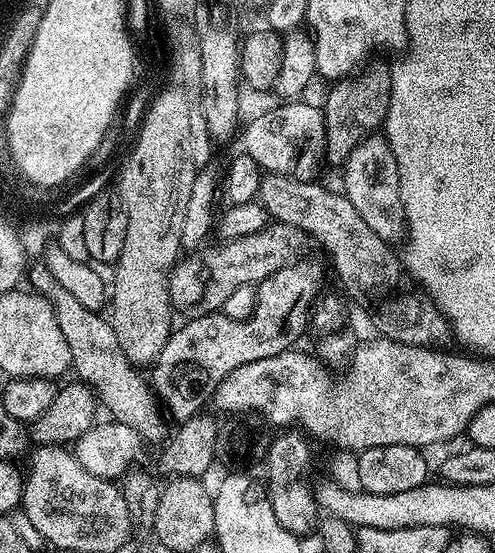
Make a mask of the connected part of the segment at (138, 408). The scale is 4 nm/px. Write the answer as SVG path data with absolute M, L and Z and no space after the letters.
M47 265L39 266L29 266L26 279L32 282L31 290L37 295L44 296L54 309L54 317L58 319L58 326L62 329L67 344L70 345L75 378L81 383L87 383L96 392L103 410L105 407L112 414L109 416L115 422L128 423L140 434L141 440L160 438L163 440L165 416L145 376L143 379L136 372L139 370L126 357L122 345L118 345L118 337L114 333L111 322L103 314L90 312L82 305L78 305L76 298L66 293L66 289L58 285L58 281L54 281L54 273L50 273Z

